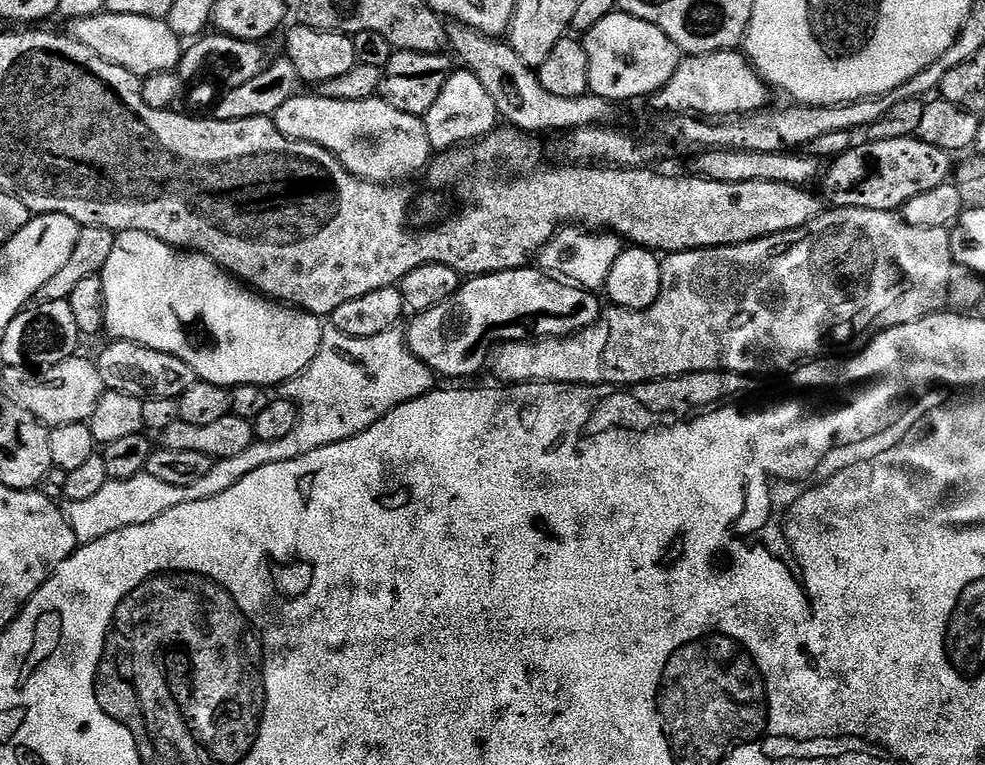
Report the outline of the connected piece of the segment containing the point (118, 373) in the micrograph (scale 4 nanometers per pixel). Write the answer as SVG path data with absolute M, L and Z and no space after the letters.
M125 340L108 342L101 350L100 357L95 357L94 363L107 391L130 394L143 401L150 398L176 400L183 392L190 390L190 386L198 379L195 370L182 362L182 358L174 358L170 354L162 354L158 350L150 350L146 346Z

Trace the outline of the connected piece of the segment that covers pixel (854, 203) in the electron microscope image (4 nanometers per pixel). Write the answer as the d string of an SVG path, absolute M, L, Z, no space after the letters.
M916 136L857 142L835 157L829 168L827 165L823 169L822 196L832 208L896 212L917 194L926 194L926 190L934 190L934 186L949 183L951 176L948 175L954 172L952 160L953 153L930 146L930 142L922 142Z

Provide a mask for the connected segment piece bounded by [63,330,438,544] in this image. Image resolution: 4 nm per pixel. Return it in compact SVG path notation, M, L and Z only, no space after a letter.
M335 330L325 331L322 346L310 362L305 372L285 384L279 385L278 392L285 400L291 400L298 409L296 425L286 438L278 438L278 442L265 440L254 442L242 454L234 454L234 458L222 458L213 463L212 469L198 482L190 482L188 486L174 486L171 482L162 482L154 478L149 472L143 471L139 476L125 480L109 480L98 494L85 498L82 502L67 502L63 505L64 516L70 522L77 541L80 544L89 544L106 534L114 534L114 530L122 530L130 526L142 526L162 514L166 510L174 510L174 506L186 502L198 502L206 498L214 498L230 486L242 482L246 474L254 474L262 466L270 466L274 462L286 462L305 456L307 452L318 450L322 446L330 446L342 442L346 438L354 438L360 432L365 432L370 426L377 424L388 412L393 412L398 406L410 402L414 398L422 398L427 392L437 387L438 377L431 368L427 368L421 360L410 350L405 333L400 330L374 334L374 338L350 338L346 334Z

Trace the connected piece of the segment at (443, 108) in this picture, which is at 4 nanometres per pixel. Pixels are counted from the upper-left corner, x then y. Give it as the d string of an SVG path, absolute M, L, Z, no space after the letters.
M454 70L442 86L438 98L434 98L434 106L423 116L426 134L430 138L433 149L447 150L467 146L492 133L497 127L498 115L490 93L478 82L478 78L467 70Z

